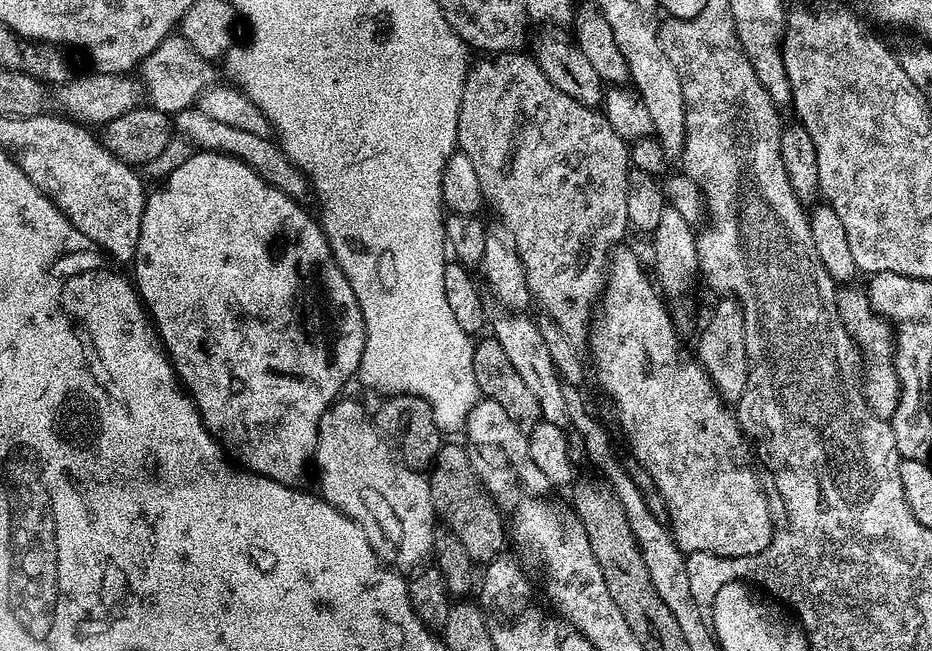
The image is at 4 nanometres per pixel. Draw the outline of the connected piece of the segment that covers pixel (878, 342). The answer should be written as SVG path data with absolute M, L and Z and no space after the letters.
M863 287L844 288L837 291L838 312L841 320L846 324L846 330L853 341L858 345L862 356L867 361L869 371L869 381L867 383L867 393L869 395L869 406L874 413L885 418L900 404L902 400L902 388L900 392L900 376L896 373L896 344L894 339L894 329L885 317L875 312L872 303L868 300L868 293Z

